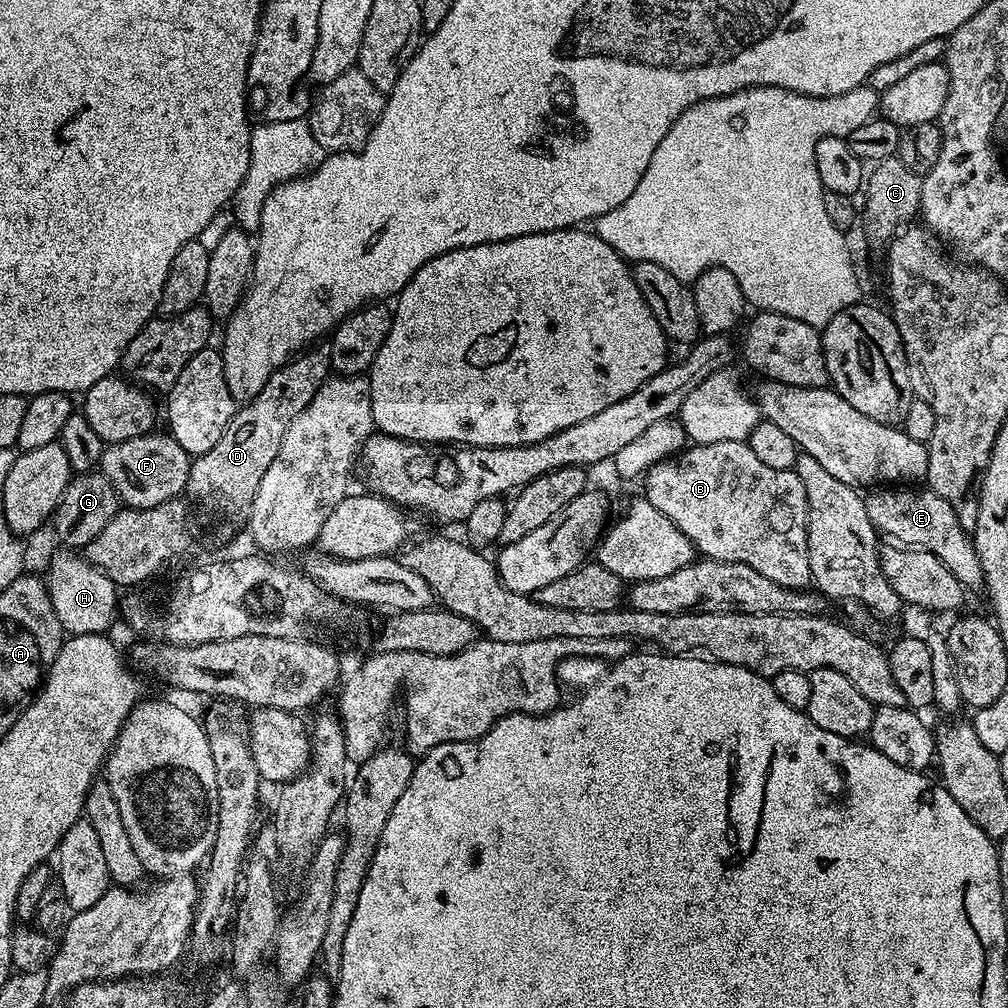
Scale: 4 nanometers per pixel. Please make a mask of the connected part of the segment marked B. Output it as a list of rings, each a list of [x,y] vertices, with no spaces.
[[[745,441],[693,443],[683,454],[649,465],[642,482],[643,495],[676,523],[701,557],[754,566],[758,574],[778,582],[778,586],[804,590],[812,584],[806,489],[795,470],[774,470],[764,465]]]

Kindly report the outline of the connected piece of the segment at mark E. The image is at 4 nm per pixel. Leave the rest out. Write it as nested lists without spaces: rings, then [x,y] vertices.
[[[880,488],[865,497],[867,513],[870,522],[875,526],[879,533],[892,536],[897,543],[910,548],[919,548],[934,554],[950,569],[955,577],[958,578],[965,589],[978,590],[984,588],[984,571],[982,570],[981,560],[976,552],[975,544],[972,543],[971,535],[967,529],[961,526],[961,522],[957,517],[956,508],[952,504],[946,502],[938,493],[932,489],[922,488],[922,490],[907,490],[904,488]]]

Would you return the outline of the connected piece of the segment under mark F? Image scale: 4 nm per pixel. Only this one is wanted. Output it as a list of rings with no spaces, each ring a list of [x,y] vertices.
[[[153,430],[145,436],[107,445],[100,455],[98,468],[119,494],[121,505],[153,508],[167,500],[177,499],[187,489],[189,463],[188,452],[174,442],[171,434],[164,430]]]

